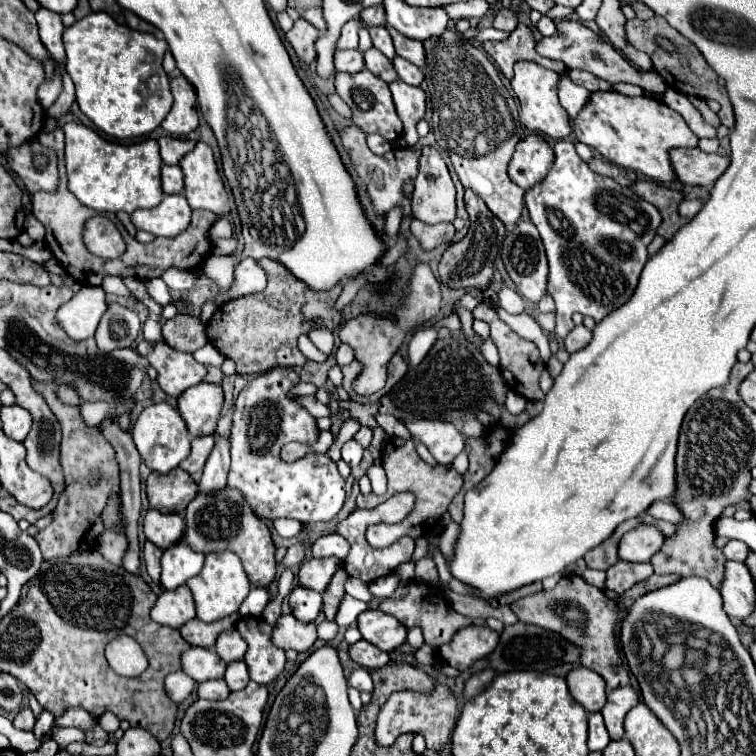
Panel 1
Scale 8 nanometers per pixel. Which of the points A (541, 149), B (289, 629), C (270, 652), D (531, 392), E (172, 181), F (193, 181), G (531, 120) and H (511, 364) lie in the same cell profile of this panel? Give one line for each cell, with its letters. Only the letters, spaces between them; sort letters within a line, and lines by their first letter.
A
B
C
D H
E
F
G

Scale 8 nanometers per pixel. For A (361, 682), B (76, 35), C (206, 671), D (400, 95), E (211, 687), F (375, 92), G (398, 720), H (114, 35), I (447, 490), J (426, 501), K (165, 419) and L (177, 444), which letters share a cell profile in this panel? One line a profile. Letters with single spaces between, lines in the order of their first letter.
A
B H
C
D
E
F
G
I J
K L

